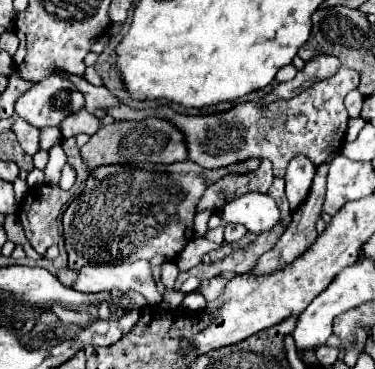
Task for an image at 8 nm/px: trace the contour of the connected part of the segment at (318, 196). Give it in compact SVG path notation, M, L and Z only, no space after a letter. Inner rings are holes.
M340 150L332 152L332 156L330 156L326 162L322 162L322 166L316 168L316 176L314 176L314 182L312 182L312 186L310 186L310 198L306 198L306 202L302 204L302 210L294 210L294 214L292 214L292 222L288 224L286 232L282 234L282 238L276 242L276 246L274 246L272 250L264 252L264 254L258 258L256 266L250 270L252 274L256 274L256 276L264 276L264 274L272 274L272 272L276 272L276 270L288 266L294 258L298 258L298 256L300 256L300 254L302 254L302 252L304 252L304 250L314 242L314 238L316 238L314 222L318 220L320 210L322 210L324 192L326 192L326 174L328 174L328 166L330 166L332 158L338 156L338 154L340 154Z

